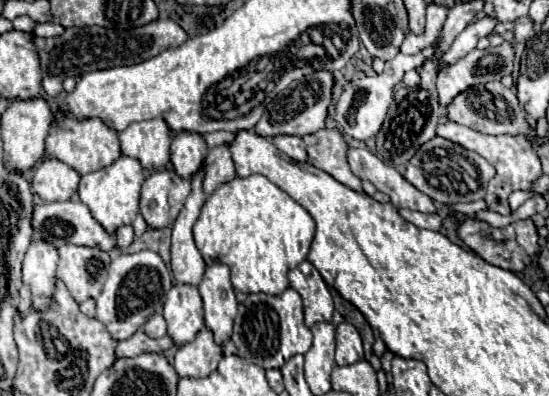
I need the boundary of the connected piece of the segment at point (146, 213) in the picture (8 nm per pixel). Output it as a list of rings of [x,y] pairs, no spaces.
[[[172,170],[154,172],[146,178],[140,196],[140,214],[146,224],[150,228],[172,226],[190,190],[190,180],[180,178]]]

